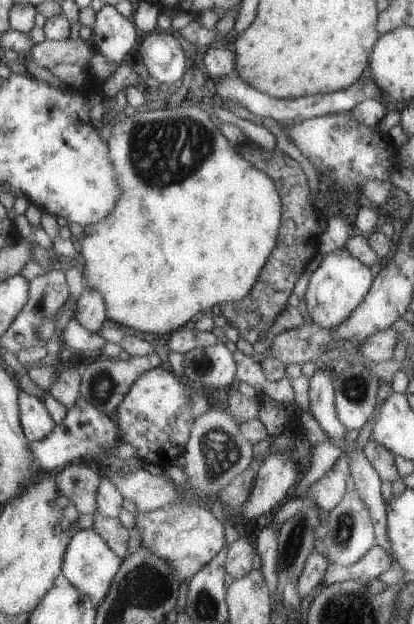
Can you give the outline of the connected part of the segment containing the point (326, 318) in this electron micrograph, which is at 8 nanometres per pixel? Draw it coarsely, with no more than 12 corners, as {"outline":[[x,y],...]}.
{"outline":[[347,247],[326,254],[305,296],[315,322],[350,320],[376,283]]}

